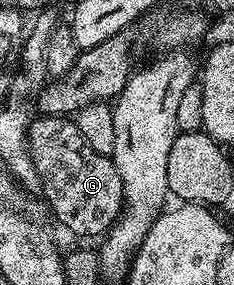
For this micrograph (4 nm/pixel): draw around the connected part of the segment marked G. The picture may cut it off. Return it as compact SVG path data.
M41 115L29 124L29 152L31 161L35 161L35 169L41 182L40 194L45 195L53 215L73 235L97 235L101 237L116 223L125 205L125 186L115 169L112 158L108 154L100 155L85 140L85 135L72 118L59 115Z

